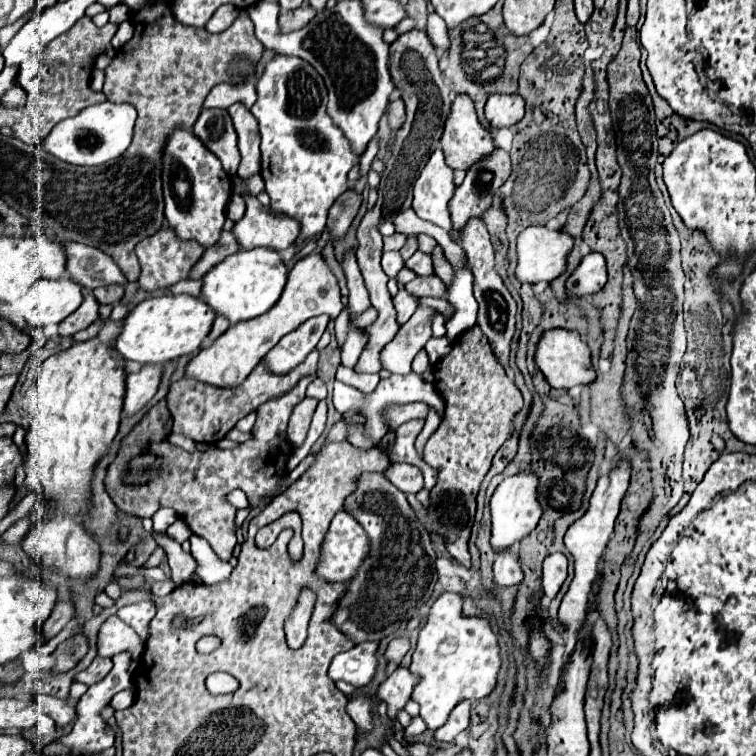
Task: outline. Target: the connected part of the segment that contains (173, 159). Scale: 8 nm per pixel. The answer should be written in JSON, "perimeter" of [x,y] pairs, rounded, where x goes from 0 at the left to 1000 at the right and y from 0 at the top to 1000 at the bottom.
{"perimeter":[[[233,168],[222,181],[214,202],[214,245],[217,245],[217,269],[220,269],[220,292],[241,316],[259,316],[270,327],[283,324],[291,313],[294,298],[299,292],[299,271],[304,263],[304,234],[296,229],[291,210],[278,202],[278,197],[254,176],[241,168]]]}

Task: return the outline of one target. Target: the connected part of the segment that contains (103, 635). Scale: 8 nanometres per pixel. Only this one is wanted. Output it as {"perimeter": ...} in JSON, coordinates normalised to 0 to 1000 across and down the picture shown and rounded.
{"perimeter":[[[153,813],[143,816],[130,837],[130,866],[148,869],[159,861],[172,861],[176,873],[184,873],[190,861],[175,829],[161,824]]]}

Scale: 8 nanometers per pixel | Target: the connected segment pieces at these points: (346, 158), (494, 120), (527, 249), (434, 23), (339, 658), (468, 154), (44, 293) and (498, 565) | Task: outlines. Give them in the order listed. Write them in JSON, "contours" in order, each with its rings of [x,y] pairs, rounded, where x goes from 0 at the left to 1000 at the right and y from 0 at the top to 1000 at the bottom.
{"contours":[[[[362,75],[339,110],[341,134],[331,144],[344,163],[347,181],[347,237],[365,282],[397,295],[397,311],[386,327],[402,316],[426,311],[439,269],[460,250],[460,226],[474,216],[452,173],[431,152],[431,115],[423,97],[397,75]]],[[[653,123],[646,128],[640,149],[651,165],[675,168],[693,155],[693,131],[685,123]]],[[[698,300],[685,311],[683,366],[690,374],[728,374],[749,356],[757,313],[746,306]]],[[[569,17],[569,20],[566,20],[563,44],[566,44],[566,49],[569,49],[569,54],[574,57],[577,65],[593,65],[593,62],[595,62],[590,30],[587,30],[577,17]]],[[[484,848],[463,861],[447,864],[435,880],[435,896],[442,902],[454,899],[472,910],[484,907],[497,888],[497,856],[500,851]]],[[[606,123],[598,136],[582,194],[590,205],[590,216],[598,224],[614,226],[653,197],[651,179],[635,165],[630,144],[614,123]]],[[[53,369],[48,372],[32,398],[29,419],[40,433],[77,430],[108,401],[108,380],[95,369]]],[[[675,726],[659,731],[653,742],[653,774],[656,776],[677,776],[690,769],[690,753],[685,739]]]]}

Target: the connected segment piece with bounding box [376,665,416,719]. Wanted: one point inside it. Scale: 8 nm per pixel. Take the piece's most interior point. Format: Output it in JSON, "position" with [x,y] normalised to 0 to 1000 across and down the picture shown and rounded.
{"position":[524,913]}

